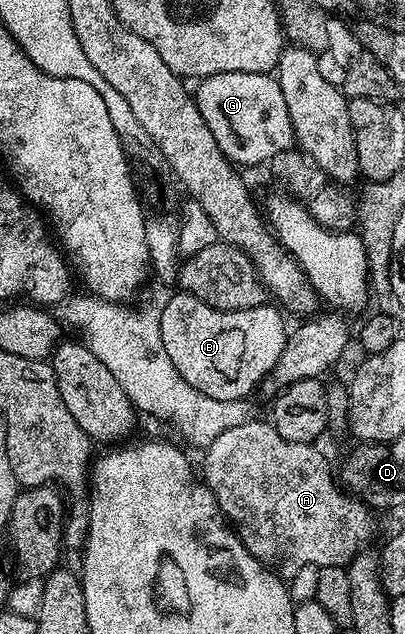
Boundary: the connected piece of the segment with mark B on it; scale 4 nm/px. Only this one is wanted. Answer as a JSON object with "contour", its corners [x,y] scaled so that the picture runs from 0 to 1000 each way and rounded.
{"contour":[[[435,462],[410,473],[407,484],[393,489],[393,500],[402,549],[412,549],[412,562],[422,562],[422,574],[432,574],[442,593],[452,593],[472,612],[501,618],[501,625],[521,625],[521,631],[612,629],[635,606],[672,588],[704,547],[709,513],[694,503],[696,491],[674,479],[617,489],[533,489],[521,479],[501,479],[491,467]]]}

